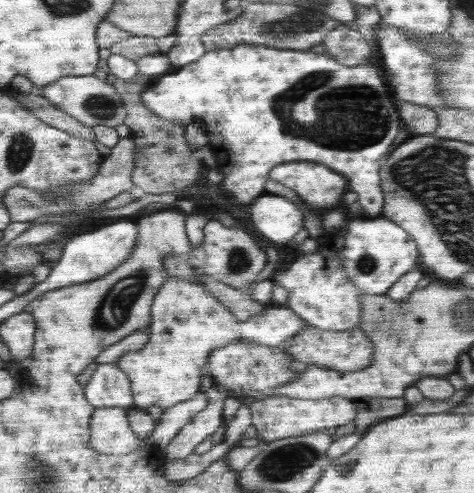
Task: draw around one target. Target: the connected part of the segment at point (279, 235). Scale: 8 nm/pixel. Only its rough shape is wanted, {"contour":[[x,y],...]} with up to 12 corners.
{"contour":[[266,192],[249,208],[254,229],[287,244],[303,230],[302,212]]}

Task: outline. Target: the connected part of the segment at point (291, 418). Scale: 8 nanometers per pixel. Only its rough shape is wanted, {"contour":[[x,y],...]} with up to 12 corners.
{"contour":[[272,396],[248,406],[269,443],[356,417],[354,399]]}

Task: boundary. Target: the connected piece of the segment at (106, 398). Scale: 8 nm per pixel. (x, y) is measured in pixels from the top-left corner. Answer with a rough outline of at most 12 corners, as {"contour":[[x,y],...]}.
{"contour":[[116,363],[98,364],[86,385],[94,408],[134,404],[130,378]]}

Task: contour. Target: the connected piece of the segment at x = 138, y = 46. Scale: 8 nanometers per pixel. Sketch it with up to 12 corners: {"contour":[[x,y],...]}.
{"contour":[[175,33],[163,37],[130,35],[109,46],[111,54],[136,62],[166,54]]}

